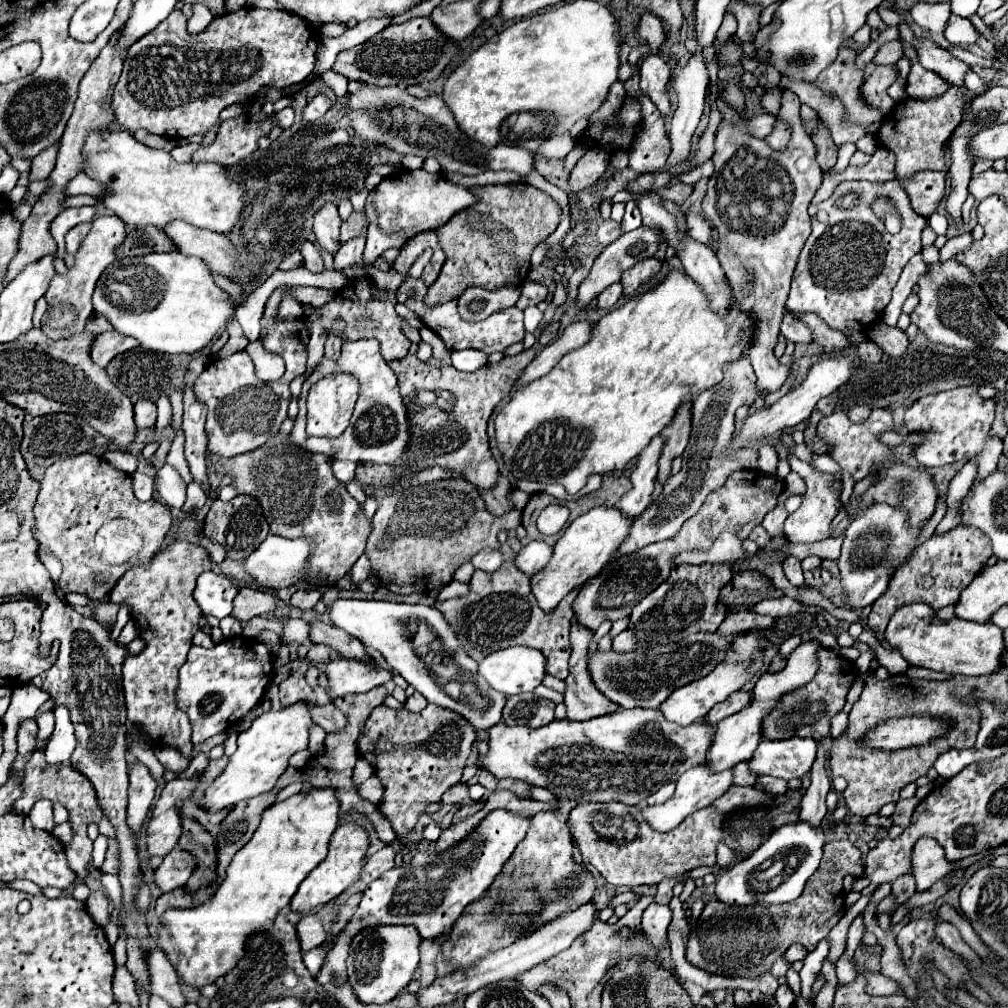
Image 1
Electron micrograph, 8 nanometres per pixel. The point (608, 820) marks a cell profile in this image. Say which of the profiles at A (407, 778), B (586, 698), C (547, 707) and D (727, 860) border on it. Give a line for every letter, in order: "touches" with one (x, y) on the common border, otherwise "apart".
A: apart
B: apart
C: apart
D: touches (726, 844)

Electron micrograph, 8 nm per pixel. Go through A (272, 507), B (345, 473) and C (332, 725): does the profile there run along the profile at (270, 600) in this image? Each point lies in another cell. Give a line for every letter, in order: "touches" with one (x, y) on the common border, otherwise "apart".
A: apart
B: apart
C: apart

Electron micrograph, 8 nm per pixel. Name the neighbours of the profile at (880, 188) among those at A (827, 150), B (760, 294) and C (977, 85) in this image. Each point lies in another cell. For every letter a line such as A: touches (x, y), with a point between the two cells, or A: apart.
A: apart
B: touches (798, 257)
C: apart

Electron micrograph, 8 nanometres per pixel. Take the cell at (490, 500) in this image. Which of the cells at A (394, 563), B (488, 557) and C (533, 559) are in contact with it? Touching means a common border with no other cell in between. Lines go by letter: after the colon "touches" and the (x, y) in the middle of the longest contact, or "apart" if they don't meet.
A: touches (487, 508)
B: apart
C: apart

